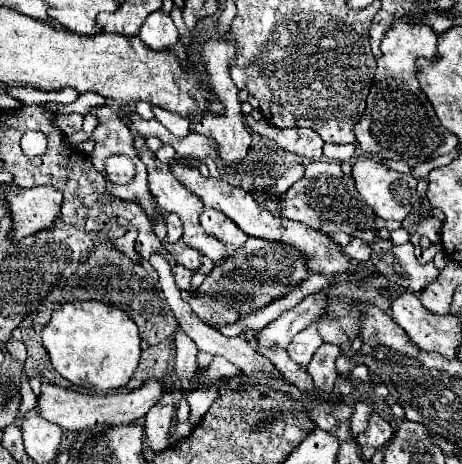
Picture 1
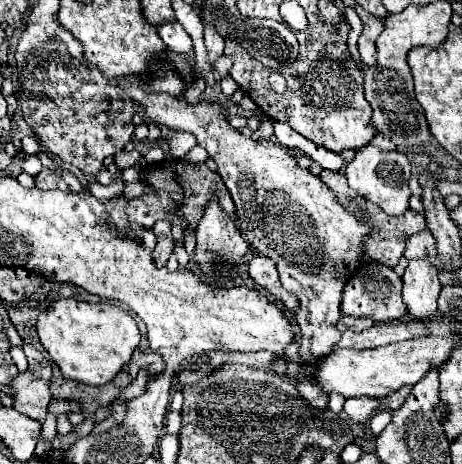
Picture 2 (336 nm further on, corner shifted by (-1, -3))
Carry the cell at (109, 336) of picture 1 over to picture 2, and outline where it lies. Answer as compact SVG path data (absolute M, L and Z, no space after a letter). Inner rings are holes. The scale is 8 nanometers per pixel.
M62 298L42 310L36 322L38 338L64 378L102 386L108 384L130 362L132 352L140 342L136 320L122 308L112 304L90 304L74 298Z

